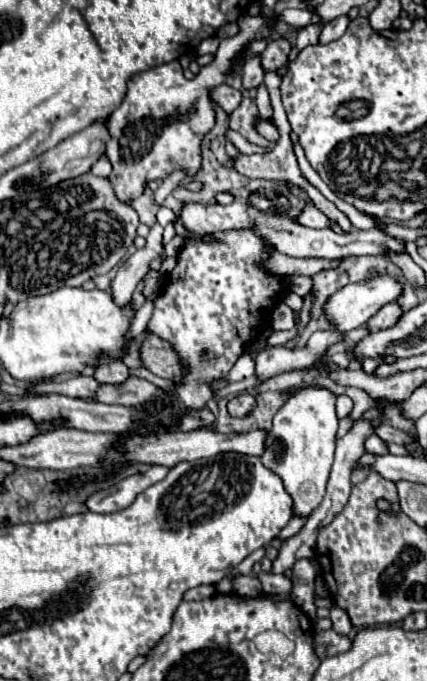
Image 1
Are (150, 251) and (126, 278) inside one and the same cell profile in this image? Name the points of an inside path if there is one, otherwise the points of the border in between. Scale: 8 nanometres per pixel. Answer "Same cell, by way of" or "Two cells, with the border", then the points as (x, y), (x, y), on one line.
Same cell, by way of (136, 264)

